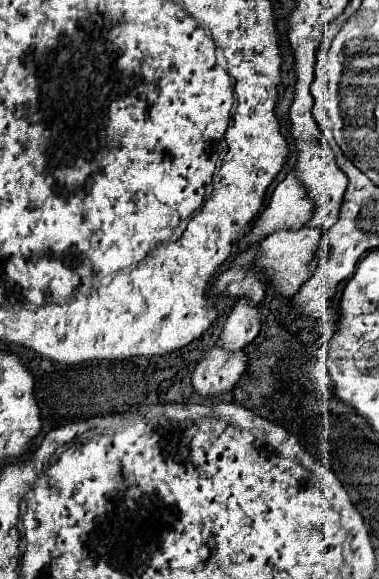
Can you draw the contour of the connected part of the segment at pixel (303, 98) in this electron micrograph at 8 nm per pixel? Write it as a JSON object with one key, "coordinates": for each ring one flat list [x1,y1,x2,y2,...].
{"coordinates":[[297,83,295,85,295,101,293,101,291,109,289,109,289,119,293,123,293,139,295,139,297,151,299,151,295,171,297,171,299,179,305,183,307,193,317,201,317,211,315,211,313,219,307,221,307,225,321,227,323,231,327,231,339,219,339,211,341,211,341,203,343,203,343,195,347,191,349,179,337,167,335,155,333,155,331,147,327,145,327,141,323,139,323,133,321,133,321,129,319,129,319,125,317,125,317,121,313,117,311,83]]}

